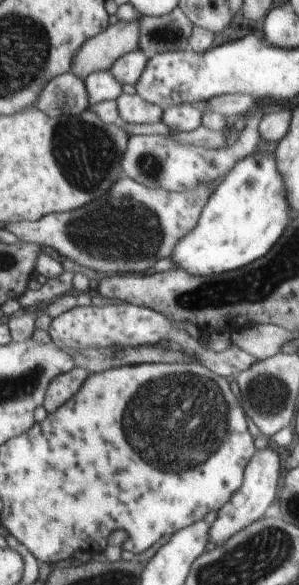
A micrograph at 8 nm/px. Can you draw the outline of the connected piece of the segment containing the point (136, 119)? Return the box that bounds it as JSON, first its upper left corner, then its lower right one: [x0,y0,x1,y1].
[116,94,164,124]

